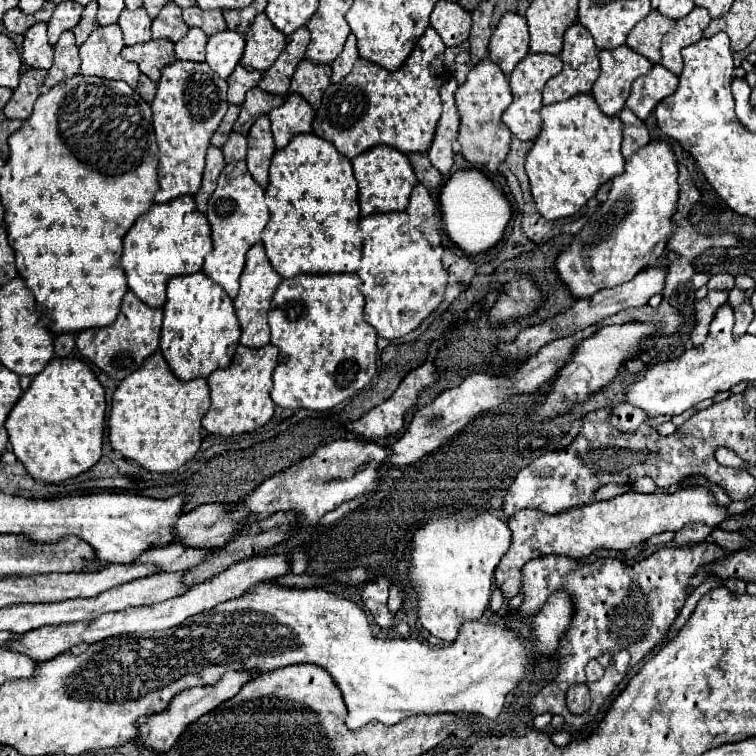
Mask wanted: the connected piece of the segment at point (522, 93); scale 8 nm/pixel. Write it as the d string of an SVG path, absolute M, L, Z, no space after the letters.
M528 52L526 58L522 58L518 62L518 66L514 68L514 72L510 74L510 88L512 88L512 96L514 102L506 108L502 122L510 128L510 132L520 138L520 140L534 140L542 128L542 120L540 120L540 108L542 108L542 90L546 86L546 82L556 76L562 70L562 60L558 56L552 54L534 54Z

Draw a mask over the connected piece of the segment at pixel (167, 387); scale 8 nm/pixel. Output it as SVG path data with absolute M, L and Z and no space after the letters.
M154 354L134 374L126 376L112 396L112 410L108 418L110 446L124 458L138 462L150 472L174 472L198 452L202 442L200 420L204 418L208 406L210 406L210 390L204 378L182 382L172 374L166 360L160 354Z

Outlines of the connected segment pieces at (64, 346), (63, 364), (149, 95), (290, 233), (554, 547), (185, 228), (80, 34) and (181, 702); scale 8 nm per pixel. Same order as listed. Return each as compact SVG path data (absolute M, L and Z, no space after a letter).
M58 334L54 340L56 356L70 356L74 350L74 334Z
M52 358L46 368L34 376L30 388L14 404L6 420L12 452L24 464L28 474L42 482L62 482L90 470L102 456L102 434L104 434L106 400L104 388L96 380L90 366L78 358Z
M140 76L140 80L138 80L138 94L150 104L152 102L152 98L154 98L154 94L156 94L156 84L148 78L148 76Z
M316 134L294 136L286 148L276 150L270 164L270 184L264 188L266 206L270 212L268 224L262 232L262 242L272 268L282 278L298 274L358 275L364 248L364 224L358 206L358 184L352 174L352 162L342 156L332 142L318 138Z
M700 486L680 488L674 494L626 492L606 502L592 502L580 508L570 508L560 514L544 514L544 512L526 508L516 512L508 520L508 526L512 530L512 544L496 568L496 584L508 600L518 594L520 568L532 558L560 554L560 556L570 556L578 560L578 558L590 556L598 548L628 550L648 540L654 534L678 532L690 524L706 524L710 528L716 528L728 518L730 518L728 508L716 502L714 492Z
M180 196L166 204L152 204L124 236L120 266L126 272L128 288L148 306L162 308L166 302L166 282L172 276L194 274L202 270L206 254L212 250L210 224L198 212L192 196Z
M90 2L84 12L82 12L82 18L78 22L78 26L74 28L74 34L76 34L76 44L84 44L84 40L88 38L88 34L92 30L98 28L98 20L96 20L96 12L98 12L98 4L96 2Z
M226 672L220 682L212 684L212 686L204 686L204 688L190 688L190 690L184 690L180 692L168 706L168 710L164 710L162 714L154 714L154 716L148 716L148 718L140 718L138 720L138 726L140 726L140 736L138 736L138 744L144 746L144 748L150 748L154 752L164 752L164 750L170 750L174 746L174 742L178 740L178 736L184 732L184 728L198 720L202 714L214 710L218 704L226 702L228 698L236 696L238 690L242 688L242 684L246 684L248 680L252 680L254 674L252 672Z

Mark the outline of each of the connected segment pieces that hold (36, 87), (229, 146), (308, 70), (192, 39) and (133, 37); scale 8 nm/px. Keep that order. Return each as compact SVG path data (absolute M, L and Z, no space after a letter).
M30 68L20 76L20 86L14 90L12 98L4 106L6 118L18 118L26 120L32 114L32 106L36 98L42 94L42 82L46 78L48 70L34 70Z
M230 132L228 142L222 146L226 162L236 162L246 158L246 136L238 132Z
M304 58L292 76L290 92L302 94L310 102L310 106L316 110L320 106L320 98L322 98L324 90L330 84L330 74L332 74L332 70L328 64L316 64L316 62Z
M190 28L188 34L176 42L176 58L178 60L192 60L202 62L204 60L204 48L206 48L208 36L200 28Z
M138 8L138 10L122 10L120 18L118 18L118 24L124 32L124 42L128 46L132 44L138 44L138 42L148 42L152 36L150 36L150 26L152 26L152 20L148 18L146 10L144 8Z

